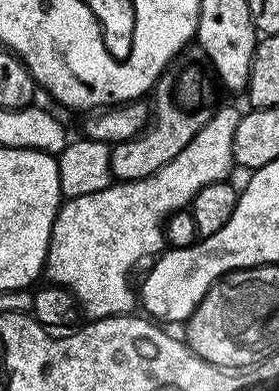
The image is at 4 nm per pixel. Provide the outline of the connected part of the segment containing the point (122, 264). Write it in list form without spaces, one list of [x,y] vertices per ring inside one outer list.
[[[219,105],[212,120],[188,140],[188,145],[164,168],[156,168],[152,176],[144,180],[131,182],[115,181],[104,192],[92,192],[92,196],[67,198],[58,208],[58,215],[52,224],[52,236],[48,240],[48,252],[44,267],[44,278],[47,283],[66,290],[78,303],[81,313],[87,319],[117,318],[119,314],[130,314],[136,306],[136,290],[130,287],[130,273],[137,262],[153,259],[167,249],[166,221],[178,210],[189,207],[191,200],[208,184],[225,182],[236,170],[234,160],[234,137],[236,128],[240,128],[243,111],[234,106]]]

